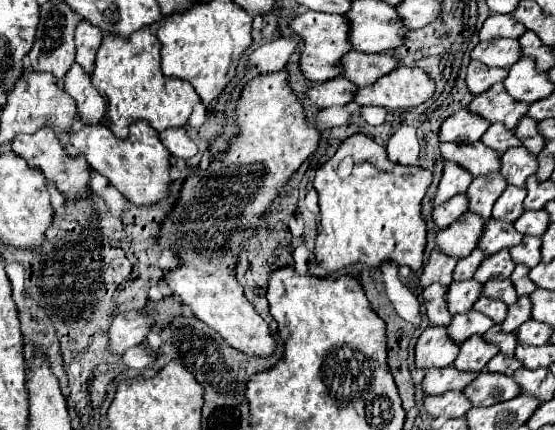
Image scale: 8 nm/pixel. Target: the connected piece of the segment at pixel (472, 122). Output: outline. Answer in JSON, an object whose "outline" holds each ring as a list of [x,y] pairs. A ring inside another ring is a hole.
{"outline":[[[461,109],[445,119],[439,129],[439,141],[455,141],[455,143],[475,143],[487,131],[491,123],[473,115],[467,109]]]}

